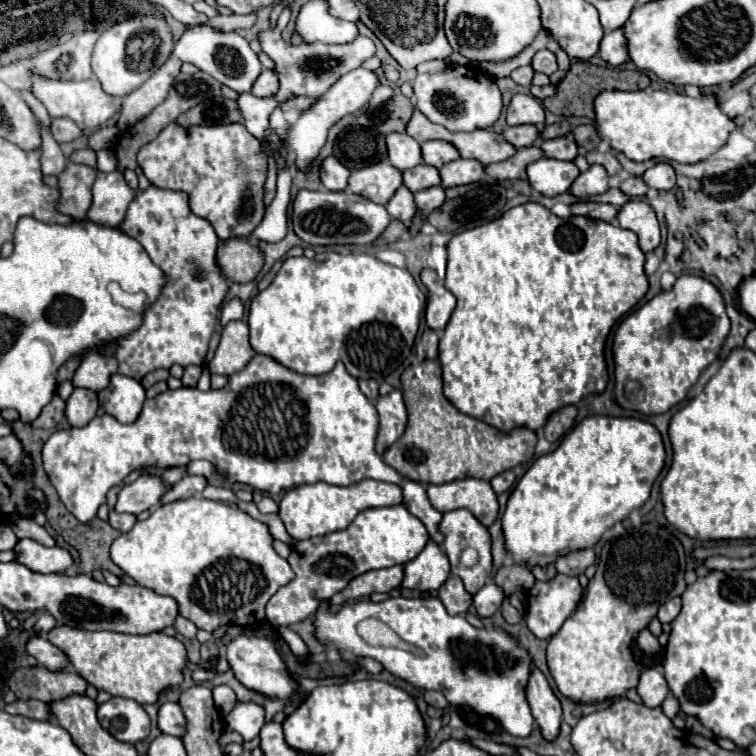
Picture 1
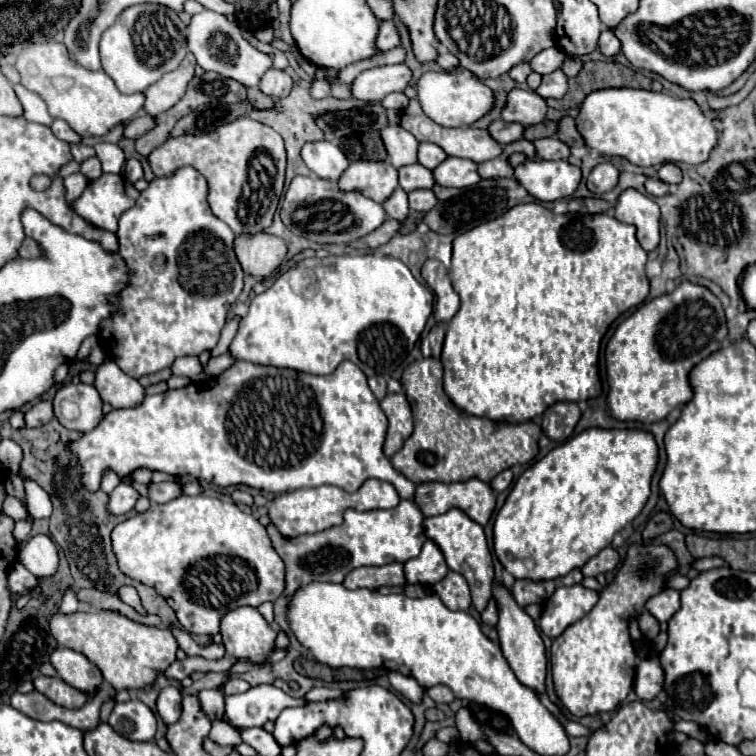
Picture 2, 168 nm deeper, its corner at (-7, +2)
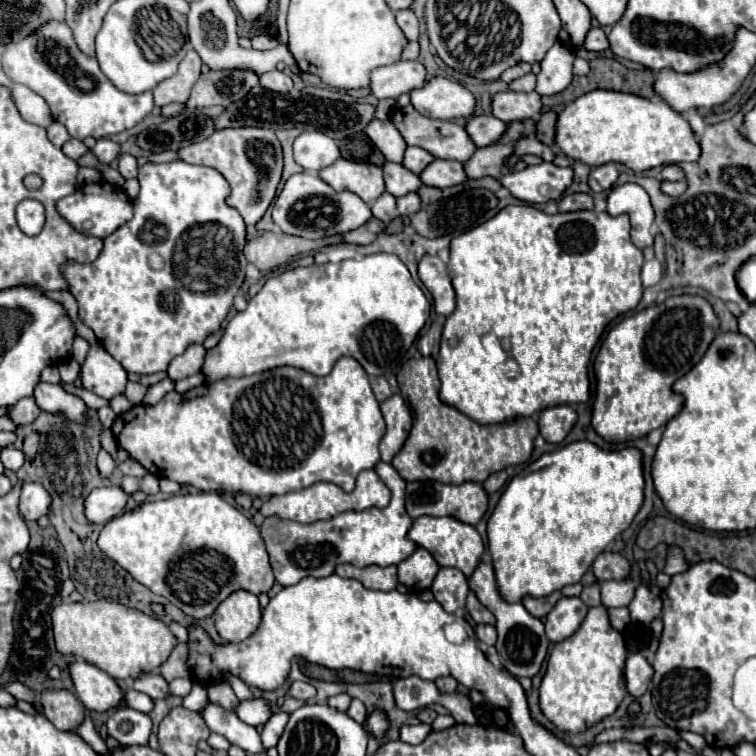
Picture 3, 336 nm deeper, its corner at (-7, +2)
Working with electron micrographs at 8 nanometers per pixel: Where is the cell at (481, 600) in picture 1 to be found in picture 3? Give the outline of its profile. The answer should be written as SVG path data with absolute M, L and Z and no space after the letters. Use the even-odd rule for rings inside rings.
M477 624L475 634L477 634L479 642L483 642L487 646L495 644L495 640L497 640L497 632L495 632L495 626L493 624Z

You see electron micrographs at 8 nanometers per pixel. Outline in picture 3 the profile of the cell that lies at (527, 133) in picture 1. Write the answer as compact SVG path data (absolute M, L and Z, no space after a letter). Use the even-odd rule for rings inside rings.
M475 116L467 124L467 132L477 146L495 144L505 134L505 130L507 124L503 120L497 120L495 116Z

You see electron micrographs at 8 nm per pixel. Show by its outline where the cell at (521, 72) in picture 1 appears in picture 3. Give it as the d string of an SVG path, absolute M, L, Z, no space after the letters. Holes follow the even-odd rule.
M517 64L517 66L509 68L509 70L505 70L505 72L501 74L501 80L505 80L505 82L513 82L513 80L525 76L527 72L531 72L531 64Z

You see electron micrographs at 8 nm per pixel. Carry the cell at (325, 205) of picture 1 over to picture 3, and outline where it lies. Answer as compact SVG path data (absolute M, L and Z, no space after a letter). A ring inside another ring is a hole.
M315 172L293 174L285 182L281 194L275 198L275 206L273 206L273 220L285 234L303 236L303 238L311 238L311 240L357 230L363 224L367 224L371 218L373 218L373 214L371 214L371 206L367 202L363 202L357 194L353 194L349 190L337 194Z

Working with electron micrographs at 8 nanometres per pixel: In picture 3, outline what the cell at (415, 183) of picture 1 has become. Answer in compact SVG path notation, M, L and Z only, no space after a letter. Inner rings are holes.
M387 162L383 164L383 172L385 172L385 186L387 186L387 192L391 192L393 196L405 196L409 192L417 192L421 188L421 178L407 170L403 164L393 164L393 162Z

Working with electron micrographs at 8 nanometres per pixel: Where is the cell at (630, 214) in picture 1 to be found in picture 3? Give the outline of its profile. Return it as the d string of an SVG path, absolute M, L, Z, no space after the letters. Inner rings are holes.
M639 184L615 186L607 198L607 212L611 216L627 214L631 220L631 240L637 248L653 246L651 226L655 222L655 212L649 194Z

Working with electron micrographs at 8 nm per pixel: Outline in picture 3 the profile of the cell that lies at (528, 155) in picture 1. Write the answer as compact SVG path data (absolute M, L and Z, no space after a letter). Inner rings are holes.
M491 144L485 148L477 148L471 160L465 164L465 172L471 180L491 176L491 178L501 178L501 164L505 158L513 154L511 144Z

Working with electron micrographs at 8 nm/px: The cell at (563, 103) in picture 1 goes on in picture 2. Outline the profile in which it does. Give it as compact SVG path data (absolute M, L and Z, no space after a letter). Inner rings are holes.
M585 62L583 70L569 80L569 90L561 100L549 98L551 108L569 110L579 108L587 94L601 88L645 88L655 90L651 78L619 64L619 62Z

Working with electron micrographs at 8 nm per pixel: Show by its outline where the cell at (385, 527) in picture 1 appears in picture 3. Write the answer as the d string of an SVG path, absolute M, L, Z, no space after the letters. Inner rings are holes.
M379 462L375 472L383 482L387 482L393 498L387 508L367 508L363 512L343 512L331 520L319 520L313 524L299 524L293 520L281 520L279 516L265 518L261 526L261 536L267 544L267 552L271 558L275 580L287 588L297 584L301 578L315 576L325 578L331 576L337 564L353 564L359 568L377 564L391 566L399 564L415 552L415 542L407 538L407 532L413 524L413 518L405 508L405 480L397 474L397 470Z

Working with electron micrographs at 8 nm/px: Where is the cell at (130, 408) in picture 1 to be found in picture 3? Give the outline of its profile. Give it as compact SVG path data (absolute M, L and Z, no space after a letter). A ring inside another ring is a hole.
M93 344L85 364L81 366L81 380L87 390L111 400L125 392L127 372L111 354L107 354L107 350L103 350L99 344Z

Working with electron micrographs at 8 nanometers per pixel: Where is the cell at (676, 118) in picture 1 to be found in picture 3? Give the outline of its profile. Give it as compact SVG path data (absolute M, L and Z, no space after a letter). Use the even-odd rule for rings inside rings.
M593 90L573 100L559 114L555 140L571 160L589 166L619 162L635 172L667 164L697 162L701 156L701 144L693 128L665 100L649 100L613 90Z

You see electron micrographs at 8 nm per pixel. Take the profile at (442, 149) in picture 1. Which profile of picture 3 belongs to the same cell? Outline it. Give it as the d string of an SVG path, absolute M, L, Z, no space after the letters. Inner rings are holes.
M411 146L407 152L405 152L405 160L403 160L403 166L409 168L411 172L415 174L421 174L431 162L435 160L433 154L429 154L425 148L419 148L419 146Z

